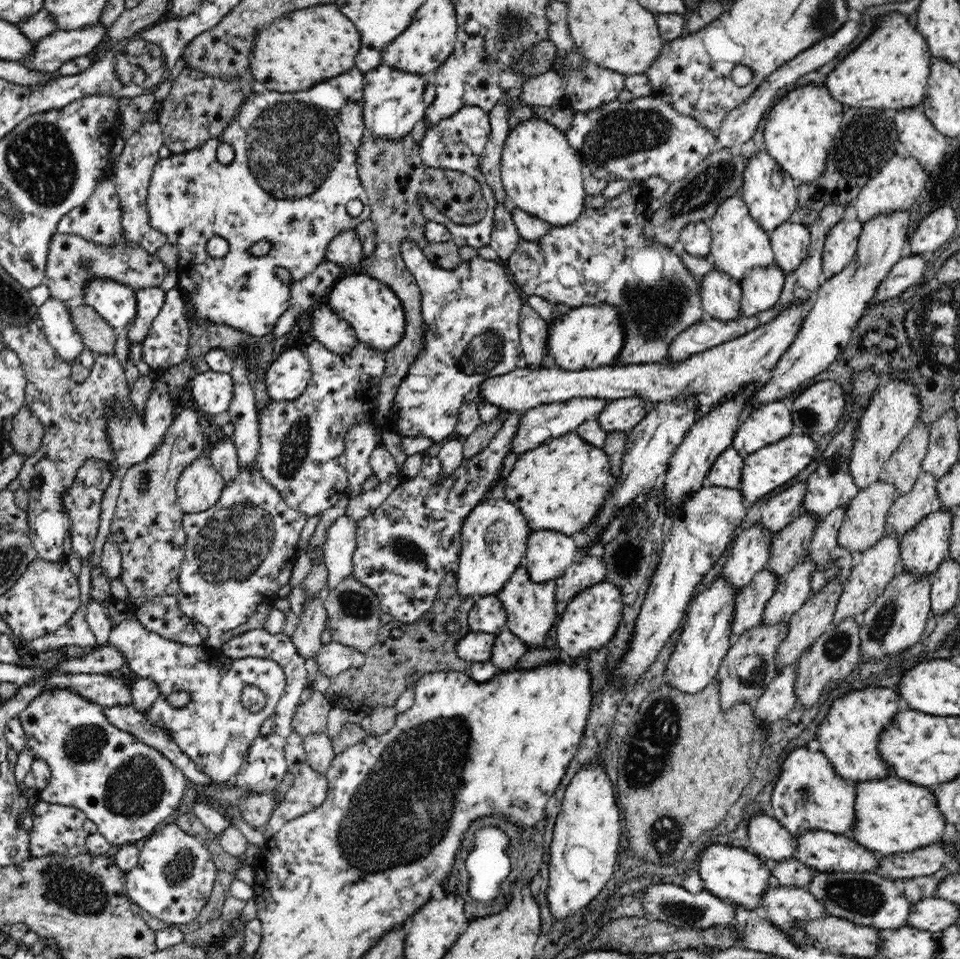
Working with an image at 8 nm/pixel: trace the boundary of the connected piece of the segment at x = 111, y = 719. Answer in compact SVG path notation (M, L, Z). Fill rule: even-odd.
M130 706L103 707L105 716L110 724L118 727L121 731L130 733L136 740L154 747L164 757L172 761L172 764L184 776L194 784L211 784L210 777L202 773L196 763L180 750L180 747L172 740L170 735L162 729L152 725L146 715Z

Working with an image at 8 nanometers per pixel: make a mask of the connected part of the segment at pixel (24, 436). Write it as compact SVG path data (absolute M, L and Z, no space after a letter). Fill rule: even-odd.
M27 406L13 417L13 424L8 438L13 452L26 458L36 454L45 436L45 425Z

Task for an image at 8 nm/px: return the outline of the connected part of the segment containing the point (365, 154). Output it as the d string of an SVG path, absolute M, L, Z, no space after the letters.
M365 132L357 151L358 176L368 197L372 222L375 224L376 248L365 256L361 270L368 276L383 282L396 293L404 309L404 334L398 344L385 352L385 370L380 378L377 408L373 419L383 428L389 420L390 406L398 391L398 386L406 377L418 355L421 354L424 340L424 321L422 321L421 290L414 275L404 264L400 244L404 241L416 243L425 257L436 267L444 270L455 269L461 262L459 246L452 240L443 243L431 243L424 237L424 224L427 220L420 213L422 200L429 200L436 208L458 225L474 225L487 213L487 200L481 191L481 184L466 173L456 170L444 170L426 166L420 157L420 145L411 132L398 140L386 140Z

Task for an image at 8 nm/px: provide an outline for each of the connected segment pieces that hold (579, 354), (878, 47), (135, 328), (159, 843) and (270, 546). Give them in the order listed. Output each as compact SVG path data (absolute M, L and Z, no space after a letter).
M584 305L573 309L565 309L548 323L546 330L546 355L550 357L550 365L578 372L580 370L596 370L615 365L616 358L624 344L624 331L620 327L620 317L616 307L603 305Z
M890 14L890 16L882 18L878 30L872 32L856 50L845 56L845 59L836 65L836 68L822 80L820 85L828 89L828 93L834 98L834 101L849 106L849 108L868 107L897 110L897 112L914 109L919 107L924 98L931 71L931 59L928 43L917 31L913 20L904 18L902 14Z
M161 287L142 288L135 291L136 316L129 326L128 338L142 342L150 330L152 321L165 303L166 292Z
M168 823L160 830L154 831L139 846L138 865L134 866L133 870L125 872L127 896L146 911L147 916L158 918L162 922L170 924L188 924L188 922L192 922L208 902L218 872L208 848L198 838L183 832L176 823Z
M241 469L231 483L225 485L213 508L193 515L184 514L182 526L187 534L185 557L177 576L176 603L182 614L208 628L204 645L220 650L223 636L244 624L259 604L272 603L278 591L289 584L298 553L297 542L309 516L288 507L280 494L262 477L261 471Z

